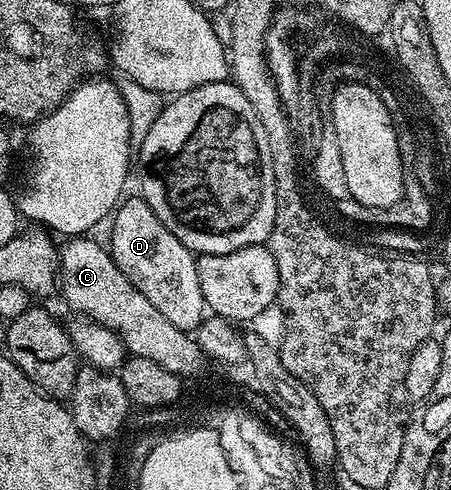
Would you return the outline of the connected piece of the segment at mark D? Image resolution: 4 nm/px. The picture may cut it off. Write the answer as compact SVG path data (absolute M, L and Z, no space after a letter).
M125 199L111 217L112 260L118 266L120 276L130 278L132 285L165 316L170 326L189 334L195 333L206 317L196 256L185 244L178 242L166 226L162 226L158 214L150 210L145 200L135 199Z

